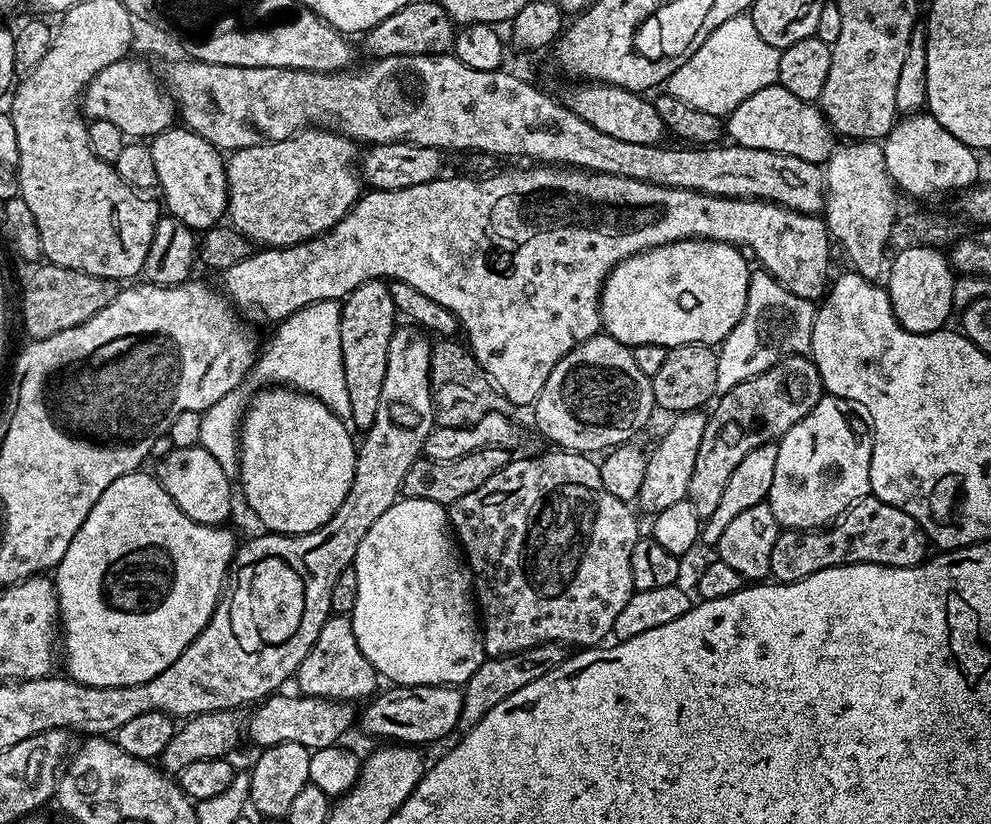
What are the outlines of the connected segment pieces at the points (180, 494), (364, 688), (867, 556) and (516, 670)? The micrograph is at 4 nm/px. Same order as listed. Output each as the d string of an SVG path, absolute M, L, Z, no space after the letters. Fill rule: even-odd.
M173 448L165 457L157 459L154 466L154 475L159 480L160 485L166 490L166 494L170 494L170 498L178 506L178 510L182 510L182 514L186 514L186 518L190 518L199 524L215 524L223 525L224 520L232 512L232 488L228 485L229 475L224 473L222 468L218 466L218 462L211 456L205 448Z
M329 615L322 626L314 646L302 658L299 668L294 673L294 684L305 696L321 696L324 700L343 700L345 702L363 701L377 691L378 674L362 650L358 650L358 642L352 633L352 622L347 615Z
M874 495L863 496L839 520L823 530L784 530L770 553L773 581L793 584L818 570L847 564L881 564L891 568L912 568L929 555L930 541L922 526L898 506L890 506Z
M539 644L530 646L526 650L518 650L514 654L505 656L493 656L486 658L478 670L468 679L468 683L463 685L462 710L460 714L459 727L467 730L473 728L502 698L522 690L522 686L530 686L534 678L542 678L550 670L554 670L566 658L566 648L562 644Z

